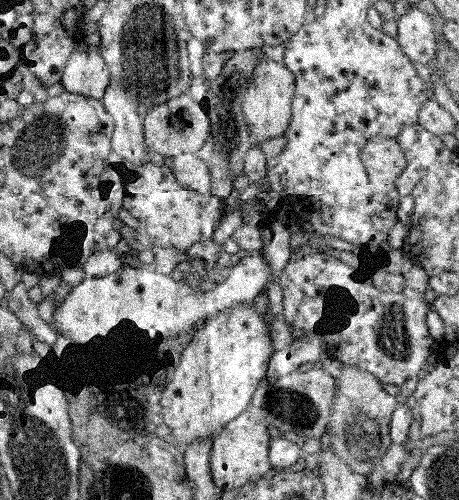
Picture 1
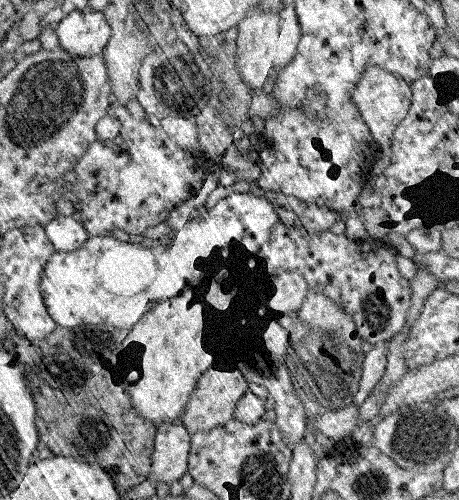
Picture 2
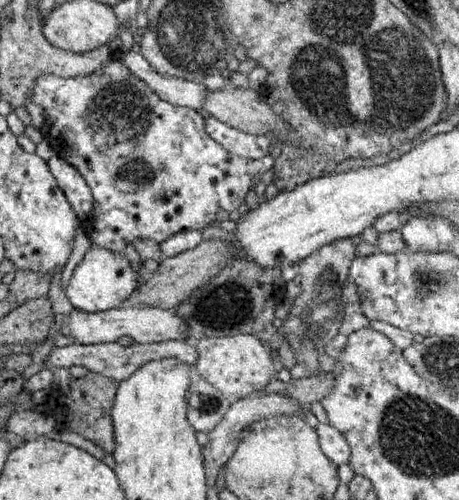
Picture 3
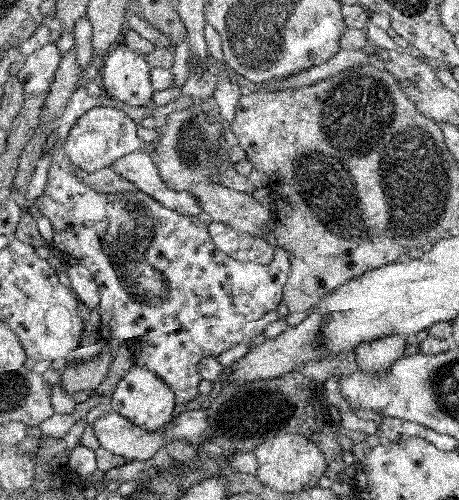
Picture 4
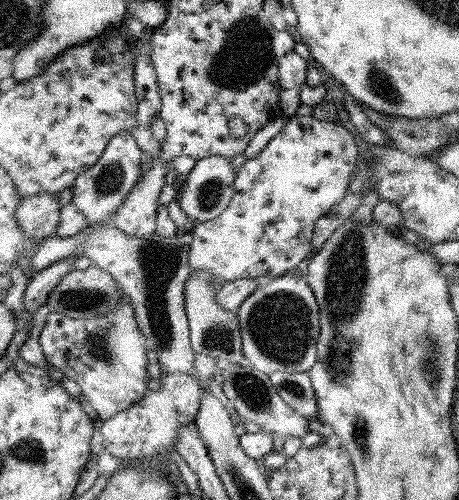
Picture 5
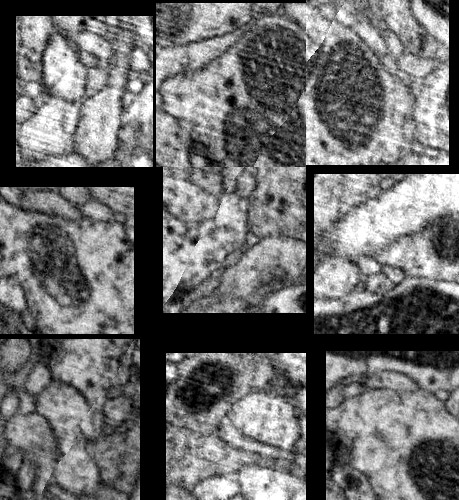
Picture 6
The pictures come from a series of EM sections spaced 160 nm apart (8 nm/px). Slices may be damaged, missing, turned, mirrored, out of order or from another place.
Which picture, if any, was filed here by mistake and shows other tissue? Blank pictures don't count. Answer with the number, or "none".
5

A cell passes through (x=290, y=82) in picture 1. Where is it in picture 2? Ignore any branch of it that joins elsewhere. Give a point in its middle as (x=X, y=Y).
(x=260, y=55)

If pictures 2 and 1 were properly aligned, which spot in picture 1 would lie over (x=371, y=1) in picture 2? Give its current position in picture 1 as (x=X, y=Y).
(x=360, y=50)

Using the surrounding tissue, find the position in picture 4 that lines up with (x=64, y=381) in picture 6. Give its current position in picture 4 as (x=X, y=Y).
(x=146, y=384)

